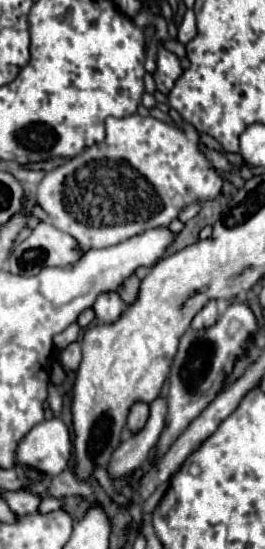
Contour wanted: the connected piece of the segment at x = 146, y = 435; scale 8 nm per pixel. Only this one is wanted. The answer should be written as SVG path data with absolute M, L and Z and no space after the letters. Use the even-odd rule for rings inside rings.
M158 396L156 400L150 402L150 416L144 424L142 430L136 434L124 438L124 442L116 448L110 464L108 464L108 474L110 478L120 478L128 474L130 470L140 468L146 458L150 456L150 450L158 442L158 436L164 428L164 418L168 412L168 400Z

